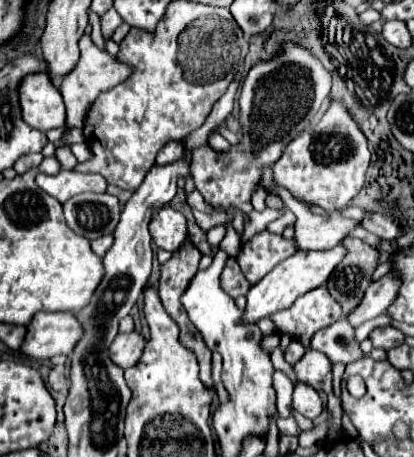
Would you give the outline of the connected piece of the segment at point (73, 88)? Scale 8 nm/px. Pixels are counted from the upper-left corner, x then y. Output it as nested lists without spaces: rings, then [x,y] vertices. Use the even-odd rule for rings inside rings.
[[[83,34],[83,38],[79,40],[79,50],[81,50],[81,58],[75,66],[75,70],[71,70],[71,74],[65,74],[63,80],[61,80],[61,94],[63,94],[63,100],[65,100],[65,106],[67,106],[67,130],[63,134],[67,134],[71,128],[79,128],[83,126],[85,122],[85,116],[87,116],[87,110],[91,108],[91,104],[95,102],[95,98],[109,90],[111,86],[117,86],[119,82],[127,80],[127,76],[131,74],[131,66],[127,64],[121,64],[121,62],[115,62],[113,56],[107,54],[107,50],[99,50],[89,34]]]

